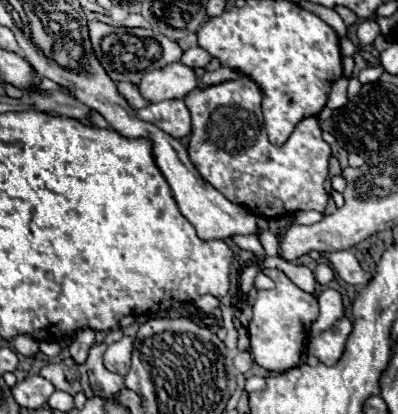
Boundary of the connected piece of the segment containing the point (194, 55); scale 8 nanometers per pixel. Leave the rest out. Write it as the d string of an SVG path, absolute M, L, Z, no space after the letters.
M196 46L196 48L186 50L180 62L182 62L182 64L186 64L186 66L190 66L190 68L204 68L210 60L212 60L212 58L210 58L210 54L208 54L204 48Z

